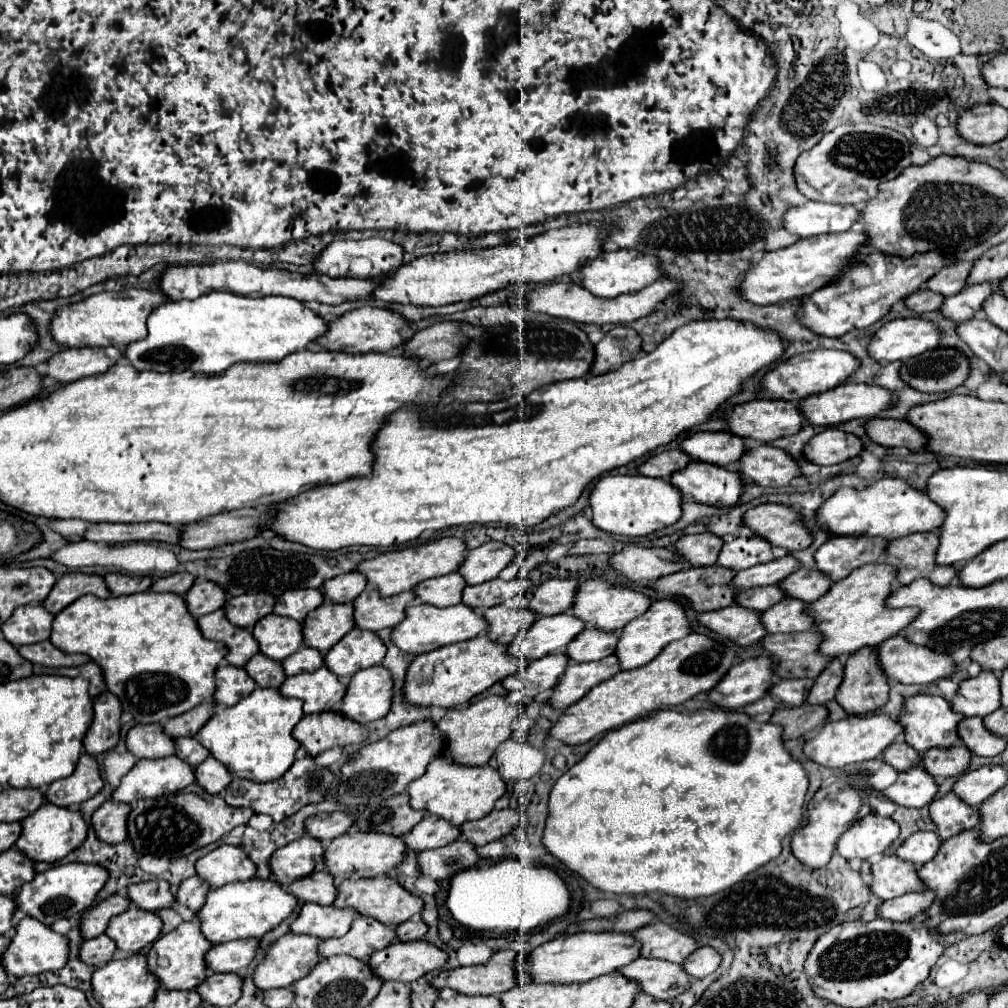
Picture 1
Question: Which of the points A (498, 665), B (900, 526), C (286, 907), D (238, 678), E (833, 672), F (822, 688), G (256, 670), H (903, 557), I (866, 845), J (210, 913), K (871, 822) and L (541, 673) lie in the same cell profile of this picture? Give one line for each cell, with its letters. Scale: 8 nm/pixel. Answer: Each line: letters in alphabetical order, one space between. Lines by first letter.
A
B
C J
D
E F
G
H
I K
L

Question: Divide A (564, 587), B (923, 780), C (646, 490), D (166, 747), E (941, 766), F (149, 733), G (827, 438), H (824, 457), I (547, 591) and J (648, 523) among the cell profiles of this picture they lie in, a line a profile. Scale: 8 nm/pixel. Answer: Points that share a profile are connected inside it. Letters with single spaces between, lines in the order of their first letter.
A I
B
C J
D F
E
G H

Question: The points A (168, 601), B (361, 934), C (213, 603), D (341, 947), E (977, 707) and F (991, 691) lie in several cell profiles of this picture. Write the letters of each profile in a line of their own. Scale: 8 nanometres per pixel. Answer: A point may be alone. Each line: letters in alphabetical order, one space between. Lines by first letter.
A
B D
C
E F

